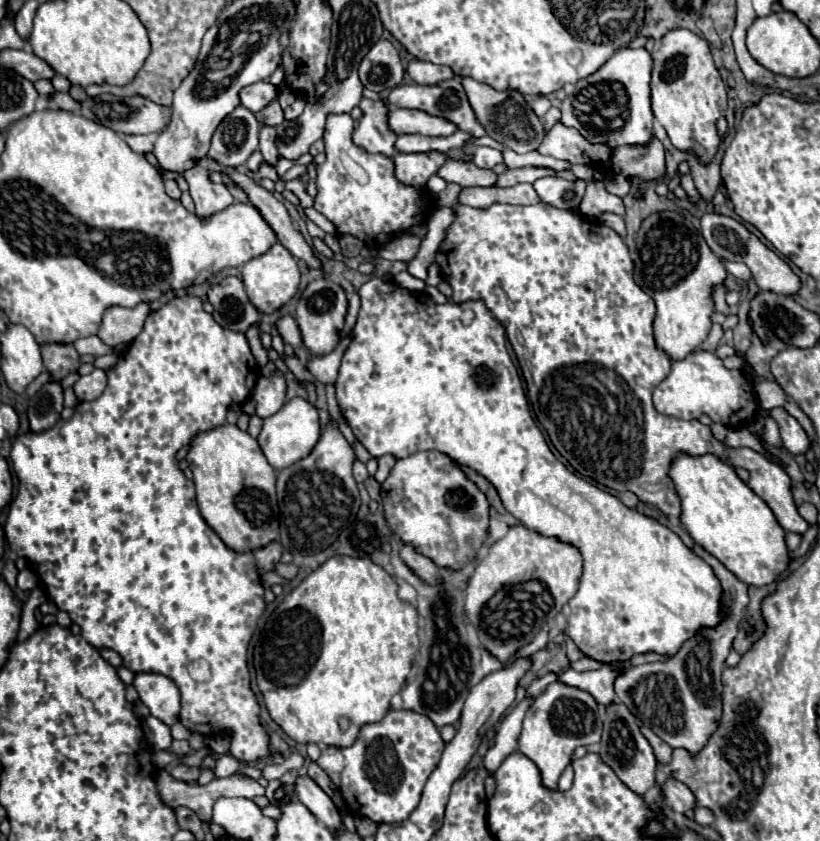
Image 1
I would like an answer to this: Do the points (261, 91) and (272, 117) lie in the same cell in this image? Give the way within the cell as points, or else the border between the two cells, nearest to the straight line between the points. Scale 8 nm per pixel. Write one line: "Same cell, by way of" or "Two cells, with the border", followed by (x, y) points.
Two cells, with the border (255, 113), (258, 113), (260, 110), (263, 110), (273, 99), (276, 99)

